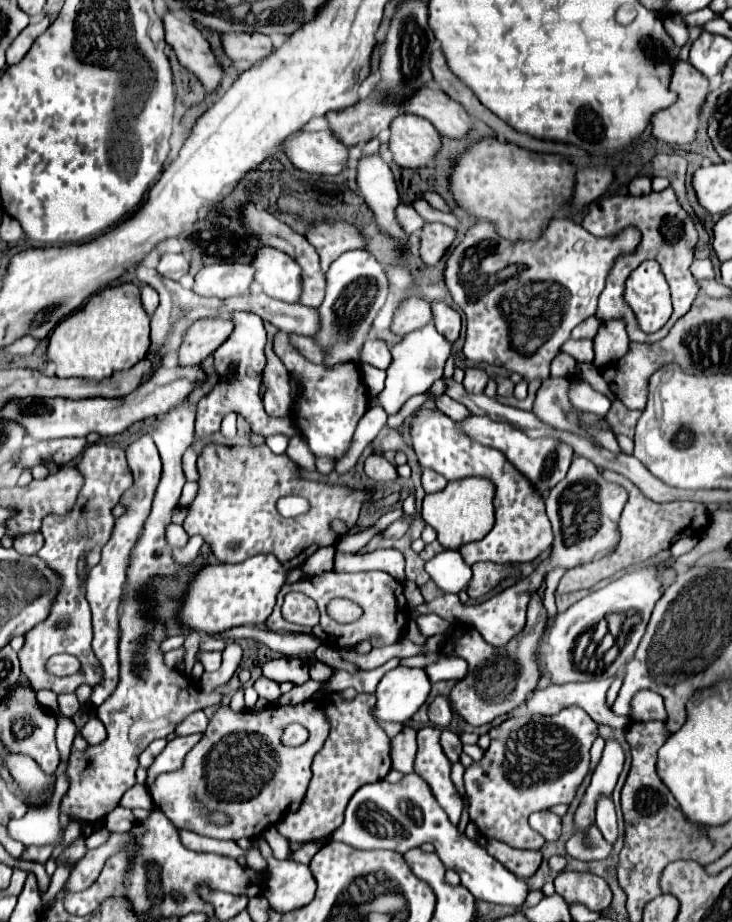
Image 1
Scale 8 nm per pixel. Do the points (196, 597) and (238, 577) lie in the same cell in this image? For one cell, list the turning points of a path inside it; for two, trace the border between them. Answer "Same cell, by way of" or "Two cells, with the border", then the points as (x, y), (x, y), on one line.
Same cell, by way of (217, 584)

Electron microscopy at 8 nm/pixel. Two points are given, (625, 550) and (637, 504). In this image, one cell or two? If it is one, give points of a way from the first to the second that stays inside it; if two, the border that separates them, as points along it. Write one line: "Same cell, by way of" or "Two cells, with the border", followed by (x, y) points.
Same cell, by way of (633, 527)

